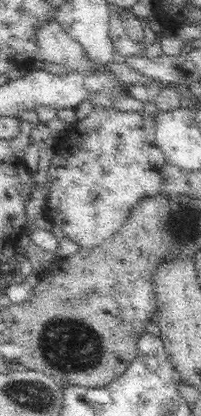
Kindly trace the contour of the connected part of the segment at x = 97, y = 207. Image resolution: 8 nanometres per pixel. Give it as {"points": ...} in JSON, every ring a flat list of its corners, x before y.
{"points":[[110,106,93,107,87,116,74,122,61,142,53,143,55,154,47,170,44,214,51,224,61,227,63,236,80,248,89,249,109,240,124,225,135,204,162,193,162,168,167,159,157,147,155,123,152,109,125,112]]}

